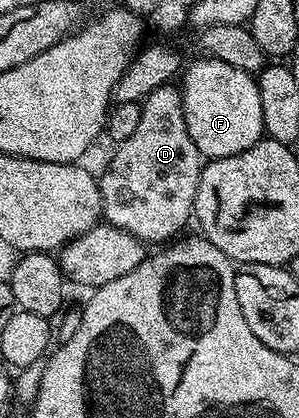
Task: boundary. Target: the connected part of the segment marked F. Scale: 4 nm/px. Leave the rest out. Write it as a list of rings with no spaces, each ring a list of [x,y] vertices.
[[[202,56],[200,60],[190,69],[188,66],[179,81],[191,143],[195,143],[205,159],[239,155],[262,140],[265,133],[263,107],[259,107],[259,87],[254,74],[214,57]]]

